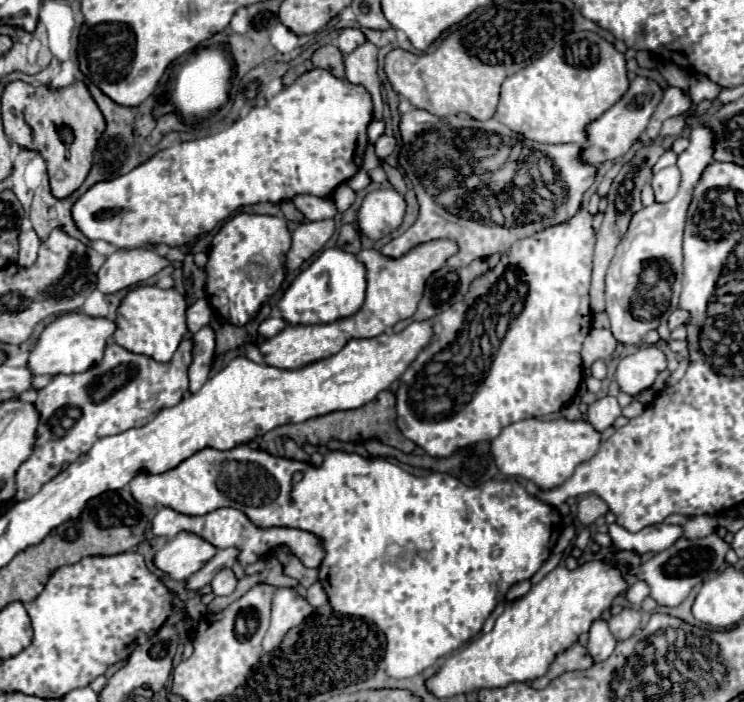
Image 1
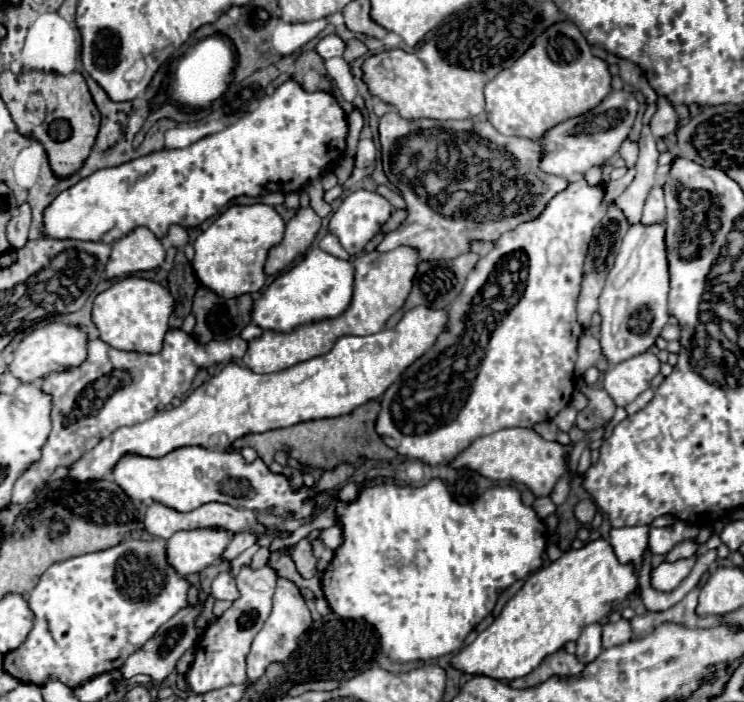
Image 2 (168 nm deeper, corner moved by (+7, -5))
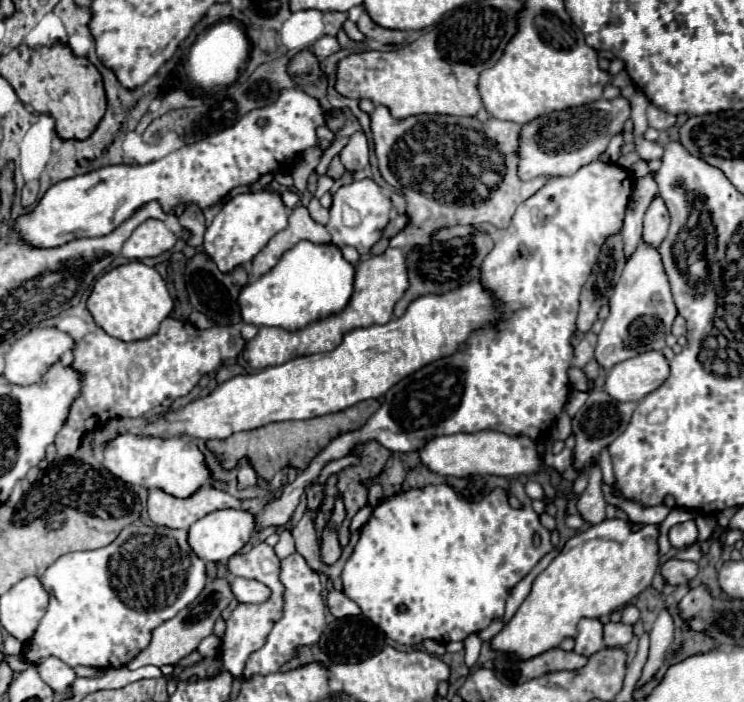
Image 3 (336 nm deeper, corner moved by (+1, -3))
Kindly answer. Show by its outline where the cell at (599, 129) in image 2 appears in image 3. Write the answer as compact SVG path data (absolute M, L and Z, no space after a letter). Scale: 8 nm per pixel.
M601 98L591 104L553 112L525 124L519 138L519 178L531 180L535 176L571 176L581 166L595 162L607 148L607 142L623 132L623 124L631 118L631 104L627 98Z

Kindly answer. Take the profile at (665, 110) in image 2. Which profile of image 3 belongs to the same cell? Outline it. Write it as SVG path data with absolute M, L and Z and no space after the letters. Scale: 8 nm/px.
M649 104L647 118L649 118L649 126L655 130L667 130L667 128L675 126L675 122L677 122L677 116L667 114L665 110L659 110L655 104Z

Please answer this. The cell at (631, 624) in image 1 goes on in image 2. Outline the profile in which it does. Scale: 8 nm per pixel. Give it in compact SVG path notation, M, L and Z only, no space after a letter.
M623 618L619 622L607 622L603 626L603 648L625 644L631 638L633 638L633 630L631 630L629 622Z

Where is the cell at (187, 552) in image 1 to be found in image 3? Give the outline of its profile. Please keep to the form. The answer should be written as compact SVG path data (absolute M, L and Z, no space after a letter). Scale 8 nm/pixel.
M217 510L207 514L205 518L197 520L189 528L189 546L191 550L205 562L221 562L225 564L233 554L237 554L249 540L251 532L255 528L255 518L249 512L243 510Z

